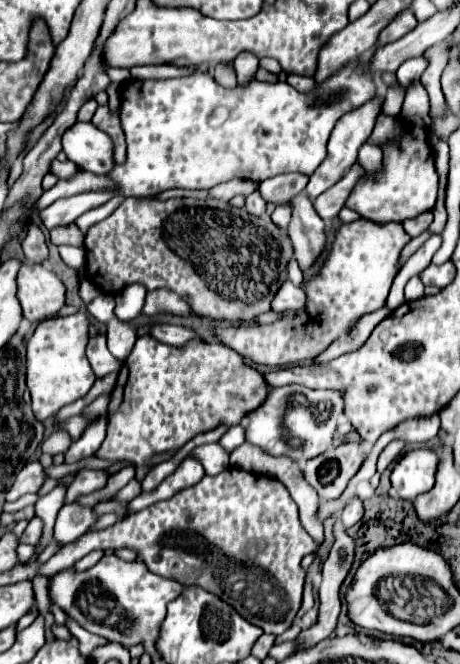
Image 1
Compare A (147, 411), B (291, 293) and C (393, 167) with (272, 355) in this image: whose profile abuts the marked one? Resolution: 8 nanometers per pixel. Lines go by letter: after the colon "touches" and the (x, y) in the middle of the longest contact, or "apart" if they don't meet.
A: touches (232, 349)
B: touches (305, 302)
C: touches (383, 222)

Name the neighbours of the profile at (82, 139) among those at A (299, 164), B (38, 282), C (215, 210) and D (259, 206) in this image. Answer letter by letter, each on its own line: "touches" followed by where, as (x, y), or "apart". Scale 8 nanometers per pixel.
A: touches (111, 170)
B: apart
C: apart
D: apart

